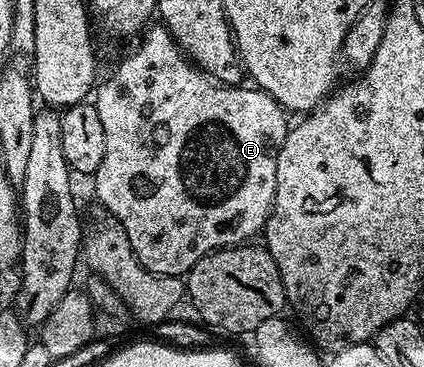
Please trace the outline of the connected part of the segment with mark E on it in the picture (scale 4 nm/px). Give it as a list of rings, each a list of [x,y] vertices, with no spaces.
[[[154,24],[141,35],[138,47],[119,64],[114,70],[114,79],[97,87],[92,101],[96,112],[100,112],[100,124],[104,124],[104,160],[100,160],[100,168],[92,175],[94,194],[102,201],[107,215],[115,218],[124,228],[128,236],[128,244],[132,244],[132,252],[136,252],[136,260],[148,268],[153,274],[163,274],[173,278],[189,275],[190,270],[201,258],[213,254],[216,250],[226,250],[230,246],[240,246],[263,233],[270,209],[276,196],[276,160],[280,148],[286,139],[288,129],[287,111],[270,94],[260,89],[245,90],[245,85],[227,86],[215,78],[205,74],[193,65],[189,58],[182,53],[176,40],[166,31],[165,25]]]

